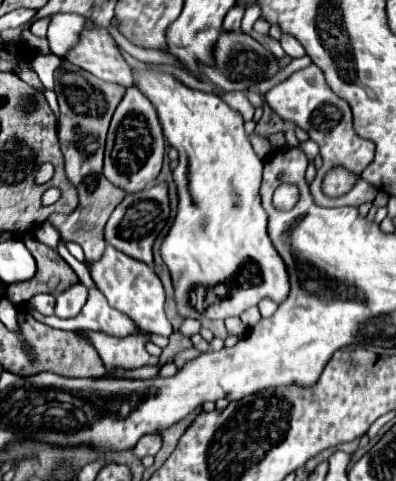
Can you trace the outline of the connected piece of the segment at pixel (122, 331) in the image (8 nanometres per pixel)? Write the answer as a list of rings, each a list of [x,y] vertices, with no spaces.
[[[97,288],[89,290],[89,300],[83,306],[83,310],[79,312],[79,316],[75,316],[75,318],[60,319],[55,315],[46,317],[30,306],[28,312],[36,320],[61,330],[77,330],[77,328],[97,330],[97,332],[105,332],[105,334],[117,336],[117,338],[123,338],[123,336],[129,336],[135,332],[135,324],[125,314],[111,308]]]

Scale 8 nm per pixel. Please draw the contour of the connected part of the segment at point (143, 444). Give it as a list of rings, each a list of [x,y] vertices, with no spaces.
[[[161,434],[143,436],[143,438],[137,442],[137,446],[133,448],[133,452],[135,452],[139,458],[143,458],[143,456],[147,456],[147,454],[153,454],[153,456],[155,456],[155,454],[159,452],[161,444],[163,444],[163,438],[161,438]]]

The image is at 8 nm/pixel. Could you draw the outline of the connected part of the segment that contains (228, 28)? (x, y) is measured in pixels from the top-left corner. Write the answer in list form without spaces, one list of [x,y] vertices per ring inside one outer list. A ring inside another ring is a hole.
[[[233,6],[223,22],[223,30],[225,32],[237,32],[241,26],[241,18],[243,18],[243,8],[241,6]]]

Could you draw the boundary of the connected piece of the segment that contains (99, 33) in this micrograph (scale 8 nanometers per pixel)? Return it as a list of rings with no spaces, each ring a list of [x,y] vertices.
[[[103,26],[83,28],[79,42],[67,52],[67,58],[105,82],[115,82],[127,88],[133,84],[129,64],[121,56],[109,30]]]

